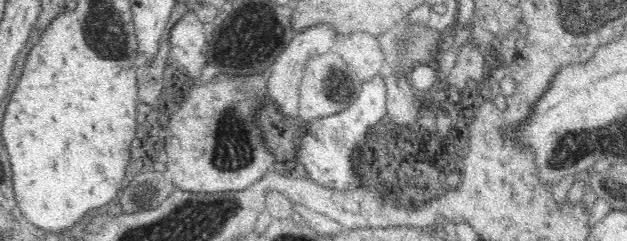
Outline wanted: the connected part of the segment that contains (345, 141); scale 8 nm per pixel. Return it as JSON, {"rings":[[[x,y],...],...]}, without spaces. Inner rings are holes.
{"rings":[[[362,91],[356,99],[356,107],[348,107],[348,111],[342,111],[332,117],[316,119],[310,123],[310,131],[304,131],[301,137],[300,149],[297,157],[301,165],[307,171],[307,177],[312,182],[327,188],[347,190],[356,187],[358,177],[354,172],[354,160],[356,149],[364,145],[365,137],[369,129],[382,119],[386,119],[386,93],[384,91]],[[348,121],[348,123],[346,123]]]}

